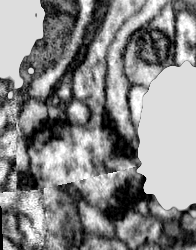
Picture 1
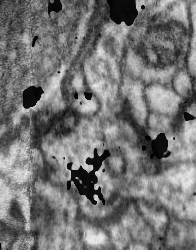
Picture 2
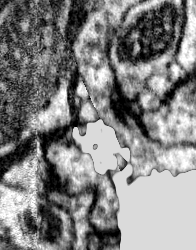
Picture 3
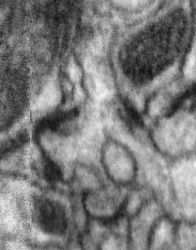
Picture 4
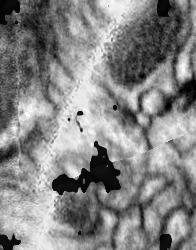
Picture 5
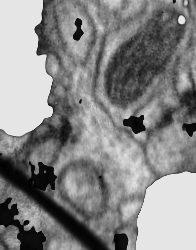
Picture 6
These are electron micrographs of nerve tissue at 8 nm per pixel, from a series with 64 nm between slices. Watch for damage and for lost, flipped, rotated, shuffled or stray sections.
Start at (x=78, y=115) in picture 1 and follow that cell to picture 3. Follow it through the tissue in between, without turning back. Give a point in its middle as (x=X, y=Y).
(x=89, y=115)

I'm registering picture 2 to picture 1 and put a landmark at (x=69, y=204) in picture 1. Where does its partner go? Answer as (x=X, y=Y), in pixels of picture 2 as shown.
(x=55, y=208)

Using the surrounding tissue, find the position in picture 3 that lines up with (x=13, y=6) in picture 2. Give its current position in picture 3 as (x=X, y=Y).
(x=20, y=19)

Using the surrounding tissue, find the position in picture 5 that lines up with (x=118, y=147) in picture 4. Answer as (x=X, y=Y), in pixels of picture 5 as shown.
(x=111, y=146)

